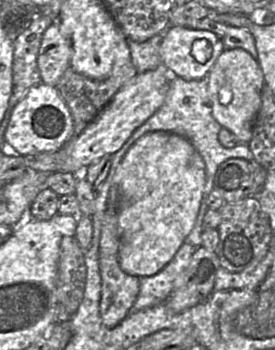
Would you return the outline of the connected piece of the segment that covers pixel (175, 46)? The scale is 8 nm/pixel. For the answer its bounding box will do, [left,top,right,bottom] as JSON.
[160,26,224,81]

